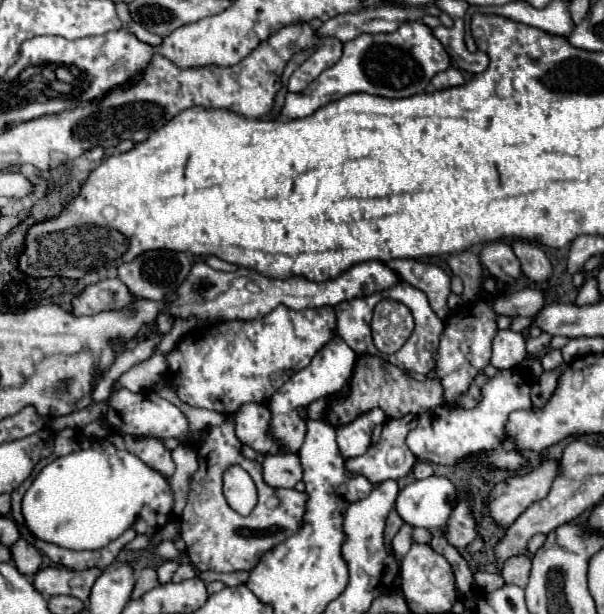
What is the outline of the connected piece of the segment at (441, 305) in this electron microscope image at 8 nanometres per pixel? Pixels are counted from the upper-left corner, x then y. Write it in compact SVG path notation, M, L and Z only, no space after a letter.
M388 260L386 266L394 268L400 280L414 284L414 288L426 292L430 308L434 308L434 314L440 320L446 320L450 312L446 306L446 300L450 296L450 276L440 266L424 264L418 260Z

